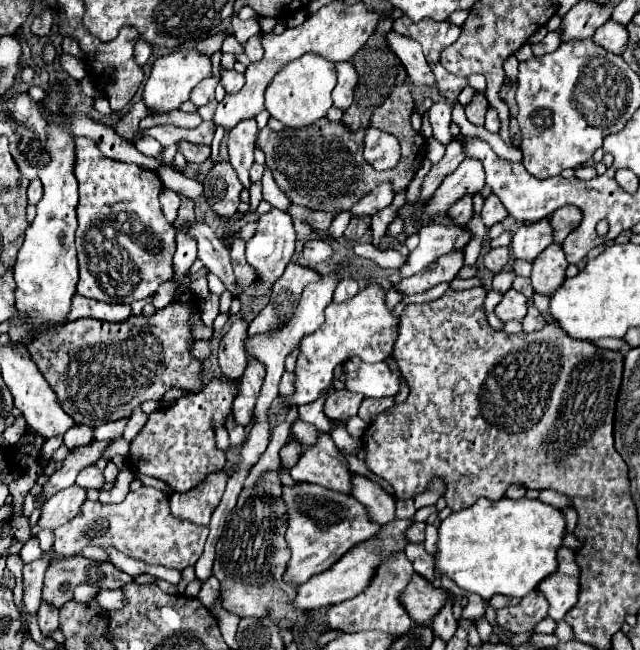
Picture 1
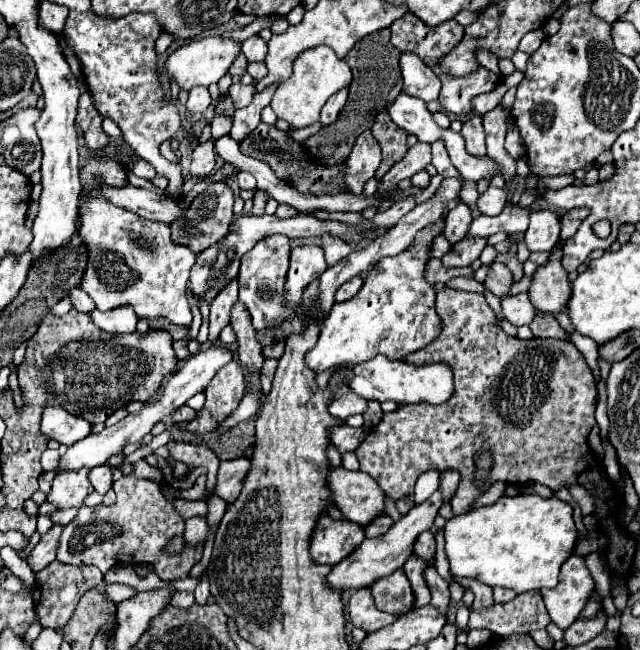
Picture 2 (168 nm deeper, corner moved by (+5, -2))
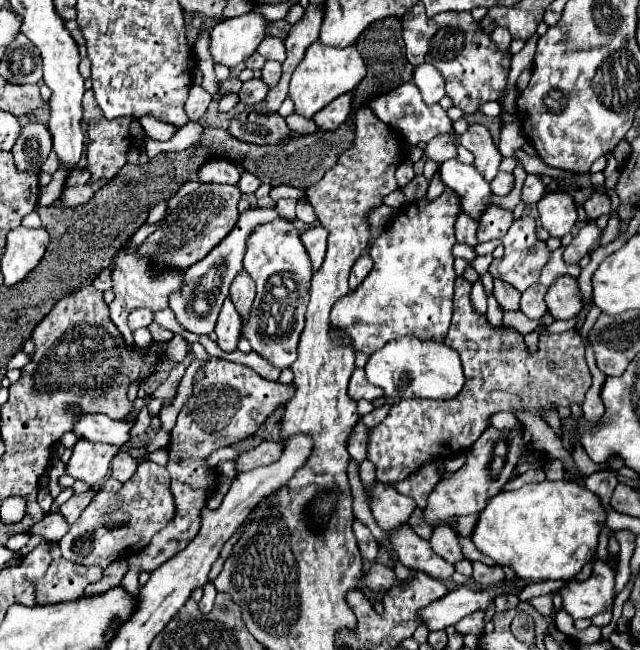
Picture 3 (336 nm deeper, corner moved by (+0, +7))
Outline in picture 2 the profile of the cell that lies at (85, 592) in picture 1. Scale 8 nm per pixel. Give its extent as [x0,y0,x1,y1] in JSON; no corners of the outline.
[103,583,135,603]

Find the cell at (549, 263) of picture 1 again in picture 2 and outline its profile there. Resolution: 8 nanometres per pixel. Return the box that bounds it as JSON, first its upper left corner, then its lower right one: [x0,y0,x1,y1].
[529,247,571,311]

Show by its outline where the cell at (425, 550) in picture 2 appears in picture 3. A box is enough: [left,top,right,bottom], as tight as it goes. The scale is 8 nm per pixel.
[430,526,464,564]

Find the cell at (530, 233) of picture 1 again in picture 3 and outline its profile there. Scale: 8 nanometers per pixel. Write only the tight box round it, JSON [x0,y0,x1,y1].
[538,192,578,238]

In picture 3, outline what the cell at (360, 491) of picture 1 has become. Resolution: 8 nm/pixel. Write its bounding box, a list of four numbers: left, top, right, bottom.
[390,526,454,580]

